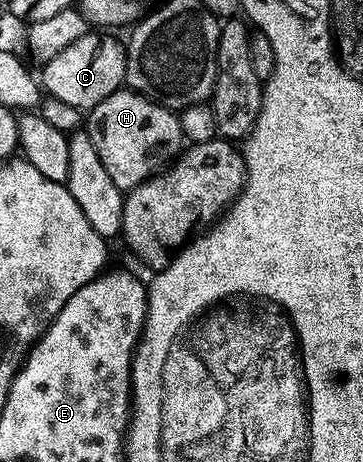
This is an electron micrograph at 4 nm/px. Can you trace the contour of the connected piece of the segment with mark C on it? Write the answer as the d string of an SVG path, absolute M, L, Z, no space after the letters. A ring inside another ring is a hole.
M88 32L44 63L41 84L50 97L82 110L90 110L122 87L127 74L126 45L111 36L97 34L100 33Z

